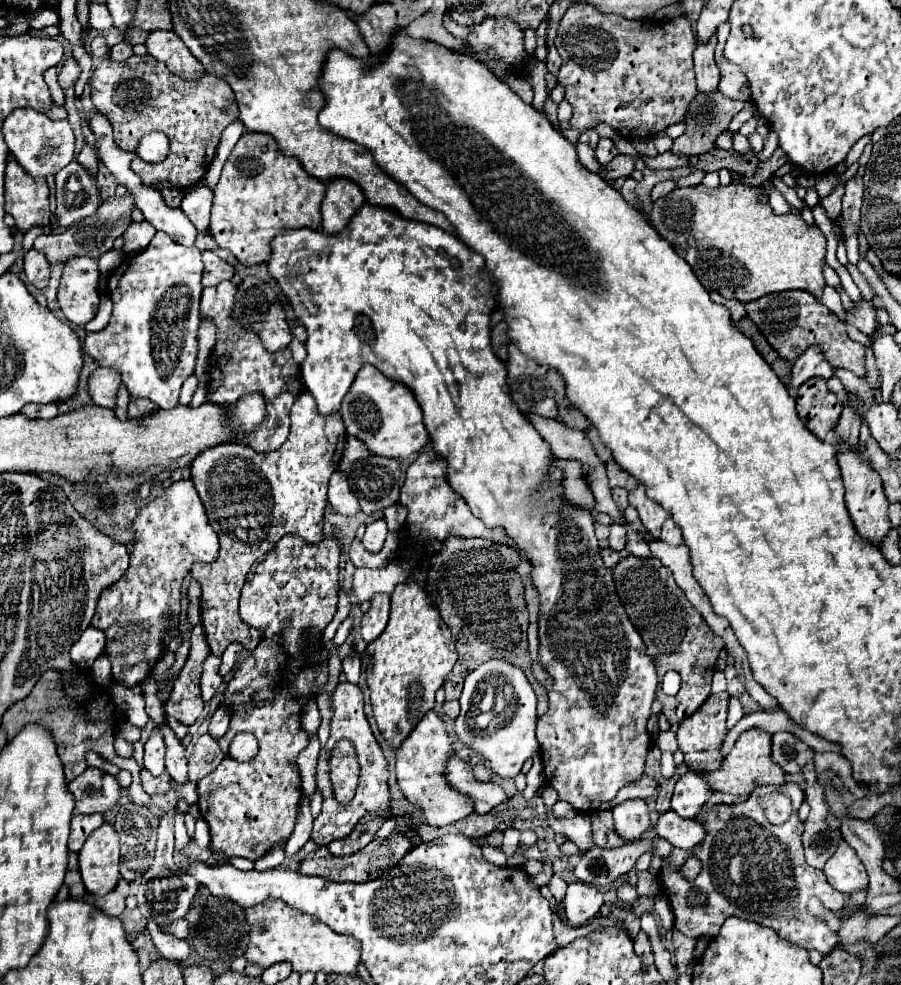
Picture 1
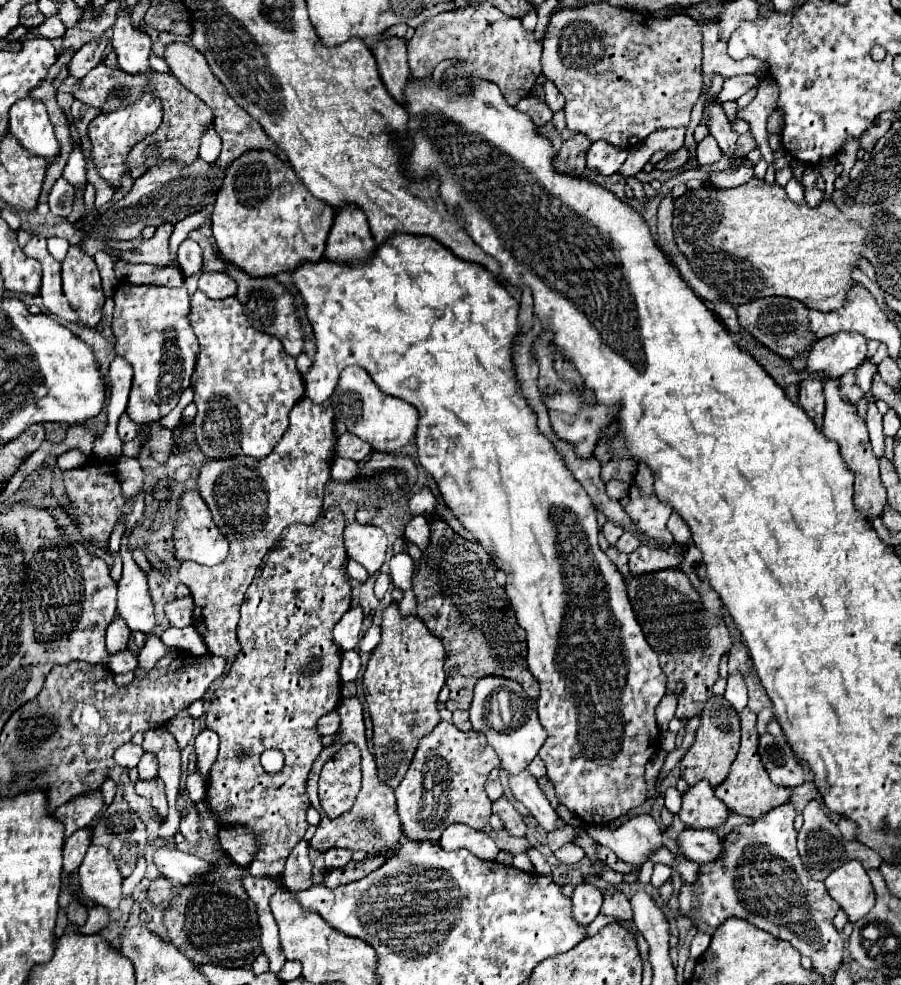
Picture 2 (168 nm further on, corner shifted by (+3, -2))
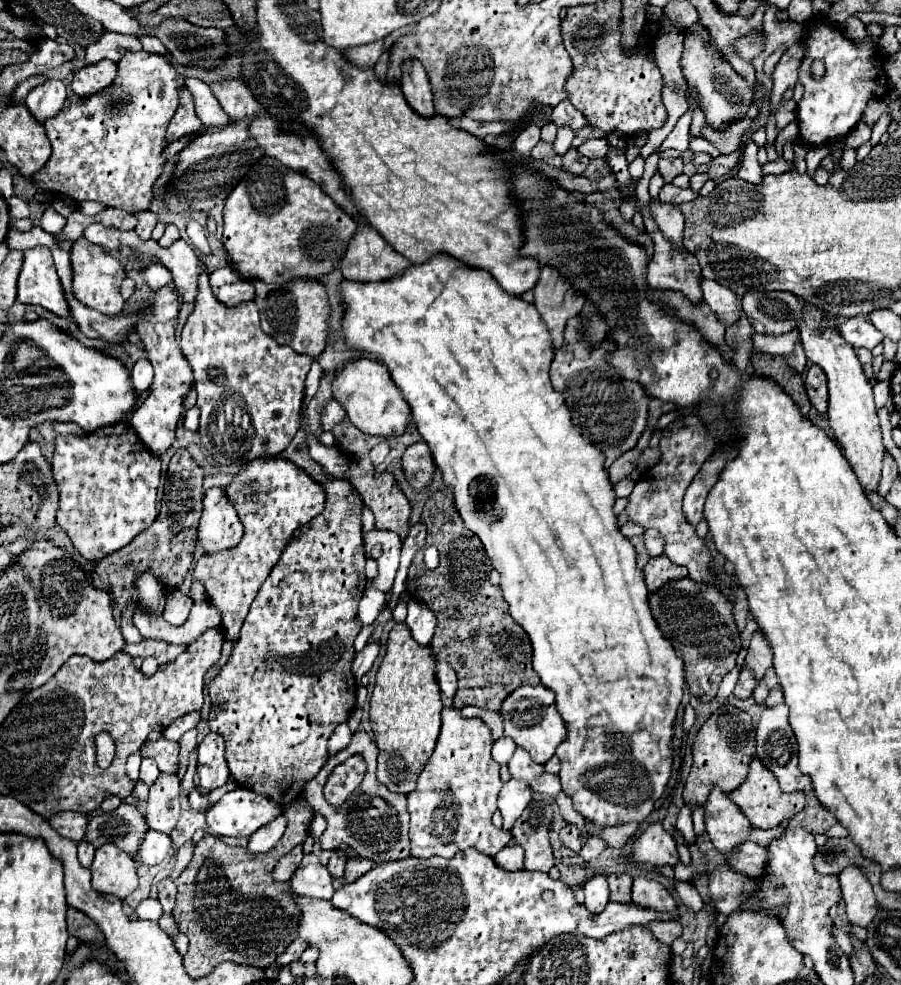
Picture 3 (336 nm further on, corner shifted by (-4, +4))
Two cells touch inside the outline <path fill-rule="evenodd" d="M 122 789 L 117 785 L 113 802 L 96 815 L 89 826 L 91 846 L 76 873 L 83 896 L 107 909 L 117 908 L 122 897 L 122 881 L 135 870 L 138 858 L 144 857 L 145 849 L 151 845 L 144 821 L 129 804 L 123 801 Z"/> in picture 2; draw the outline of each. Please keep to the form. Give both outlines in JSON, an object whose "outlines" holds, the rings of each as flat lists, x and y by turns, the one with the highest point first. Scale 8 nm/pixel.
{"outlines":[[[117,785,113,802,96,815,92,826,89,826,89,842,94,845,109,848,116,859,119,872,123,879,130,876,135,870,138,858,144,857,145,849,151,845,144,821,136,814,129,804,123,801,122,789]],[[91,844,76,873,83,896,107,909,117,908,123,877,109,848]]]}

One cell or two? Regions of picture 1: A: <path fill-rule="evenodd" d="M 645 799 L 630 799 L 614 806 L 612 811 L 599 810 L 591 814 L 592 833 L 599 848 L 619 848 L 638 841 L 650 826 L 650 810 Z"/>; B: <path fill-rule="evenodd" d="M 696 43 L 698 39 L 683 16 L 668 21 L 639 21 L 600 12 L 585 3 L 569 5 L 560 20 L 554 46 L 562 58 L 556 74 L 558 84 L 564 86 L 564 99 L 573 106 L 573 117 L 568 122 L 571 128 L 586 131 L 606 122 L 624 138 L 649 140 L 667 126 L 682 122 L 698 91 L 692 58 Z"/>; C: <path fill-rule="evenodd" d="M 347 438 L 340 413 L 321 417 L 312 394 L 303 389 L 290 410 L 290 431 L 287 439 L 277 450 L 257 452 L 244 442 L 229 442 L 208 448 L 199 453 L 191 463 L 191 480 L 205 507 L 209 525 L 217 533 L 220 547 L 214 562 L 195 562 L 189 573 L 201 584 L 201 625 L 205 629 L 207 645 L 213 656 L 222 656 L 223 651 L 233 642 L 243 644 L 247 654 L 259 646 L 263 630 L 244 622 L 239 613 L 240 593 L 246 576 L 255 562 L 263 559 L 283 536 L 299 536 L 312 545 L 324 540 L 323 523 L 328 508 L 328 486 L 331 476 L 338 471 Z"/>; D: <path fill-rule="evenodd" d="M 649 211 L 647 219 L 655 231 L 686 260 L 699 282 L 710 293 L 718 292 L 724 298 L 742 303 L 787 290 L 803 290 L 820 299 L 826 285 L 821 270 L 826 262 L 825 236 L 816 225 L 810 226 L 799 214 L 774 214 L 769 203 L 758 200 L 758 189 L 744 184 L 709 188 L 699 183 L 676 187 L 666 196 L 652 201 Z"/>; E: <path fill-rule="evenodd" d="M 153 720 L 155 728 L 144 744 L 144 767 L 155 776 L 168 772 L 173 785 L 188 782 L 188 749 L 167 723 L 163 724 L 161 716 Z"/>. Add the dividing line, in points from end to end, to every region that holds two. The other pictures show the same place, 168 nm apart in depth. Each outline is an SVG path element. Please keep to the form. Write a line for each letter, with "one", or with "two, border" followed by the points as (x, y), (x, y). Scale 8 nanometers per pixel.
A: two, border (612, 811), (611, 816), (614, 829), (622, 837), (631, 841)
B: one
C: one
D: one
E: two, border (162, 723), (157, 729), (164, 741), (165, 754), (163, 760), (166, 770)

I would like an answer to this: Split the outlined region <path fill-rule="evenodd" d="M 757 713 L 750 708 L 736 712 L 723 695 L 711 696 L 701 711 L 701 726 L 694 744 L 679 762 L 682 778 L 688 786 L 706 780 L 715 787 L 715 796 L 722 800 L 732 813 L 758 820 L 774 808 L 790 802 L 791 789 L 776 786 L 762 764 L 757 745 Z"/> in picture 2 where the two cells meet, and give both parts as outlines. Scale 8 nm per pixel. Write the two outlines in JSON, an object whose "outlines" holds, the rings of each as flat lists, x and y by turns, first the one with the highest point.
{"outlines":[[[723,695,711,696,701,711,701,726,696,732,694,744,690,746,684,758,679,762,682,778,688,786,706,780,713,787,718,787,728,777,731,765,736,759,741,742,741,722,739,712]],[[747,707,739,713,739,717,741,722,739,752,731,765,731,770,726,780,719,784,718,787,715,787,715,796,722,800,732,813,747,816,755,821,771,812,774,808,789,803,791,789,776,786,762,764,762,759,757,751,760,735,756,729,757,713]]]}

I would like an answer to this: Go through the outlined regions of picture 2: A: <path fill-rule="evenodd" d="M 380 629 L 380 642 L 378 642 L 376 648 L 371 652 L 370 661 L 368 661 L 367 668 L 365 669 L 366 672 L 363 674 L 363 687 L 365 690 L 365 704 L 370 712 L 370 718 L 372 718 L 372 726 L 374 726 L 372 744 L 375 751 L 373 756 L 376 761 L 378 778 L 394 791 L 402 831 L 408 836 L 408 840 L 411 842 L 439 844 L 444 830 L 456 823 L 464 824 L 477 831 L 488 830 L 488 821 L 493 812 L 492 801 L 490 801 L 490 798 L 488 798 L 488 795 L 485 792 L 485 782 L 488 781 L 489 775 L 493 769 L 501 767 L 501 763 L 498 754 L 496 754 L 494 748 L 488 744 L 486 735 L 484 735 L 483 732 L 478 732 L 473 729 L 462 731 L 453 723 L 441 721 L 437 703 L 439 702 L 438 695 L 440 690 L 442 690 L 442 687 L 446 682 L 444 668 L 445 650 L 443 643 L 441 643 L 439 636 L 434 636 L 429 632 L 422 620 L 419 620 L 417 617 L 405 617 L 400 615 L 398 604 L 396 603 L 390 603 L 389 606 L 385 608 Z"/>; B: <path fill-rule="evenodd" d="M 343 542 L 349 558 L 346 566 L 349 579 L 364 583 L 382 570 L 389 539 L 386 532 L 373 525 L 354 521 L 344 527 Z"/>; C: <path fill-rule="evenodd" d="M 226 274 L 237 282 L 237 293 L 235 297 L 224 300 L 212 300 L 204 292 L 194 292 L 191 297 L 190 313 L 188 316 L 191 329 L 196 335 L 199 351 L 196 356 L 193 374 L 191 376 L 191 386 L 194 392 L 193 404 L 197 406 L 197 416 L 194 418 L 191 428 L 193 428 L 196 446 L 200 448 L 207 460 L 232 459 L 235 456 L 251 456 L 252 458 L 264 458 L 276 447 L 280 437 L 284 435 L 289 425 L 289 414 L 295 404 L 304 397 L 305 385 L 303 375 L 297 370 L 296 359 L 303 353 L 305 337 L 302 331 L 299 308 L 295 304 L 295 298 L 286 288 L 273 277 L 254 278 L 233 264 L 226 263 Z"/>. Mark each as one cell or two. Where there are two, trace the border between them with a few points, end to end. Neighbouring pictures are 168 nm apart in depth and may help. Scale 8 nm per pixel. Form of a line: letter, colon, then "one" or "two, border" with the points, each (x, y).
A: two, border (441, 722), (419, 742), (403, 778), (393, 789)
B: two, border (349, 560), (355, 560), (369, 576)
C: two, border (235, 296), (242, 303), (243, 313), (249, 323), (259, 331), (273, 335), (294, 358)

